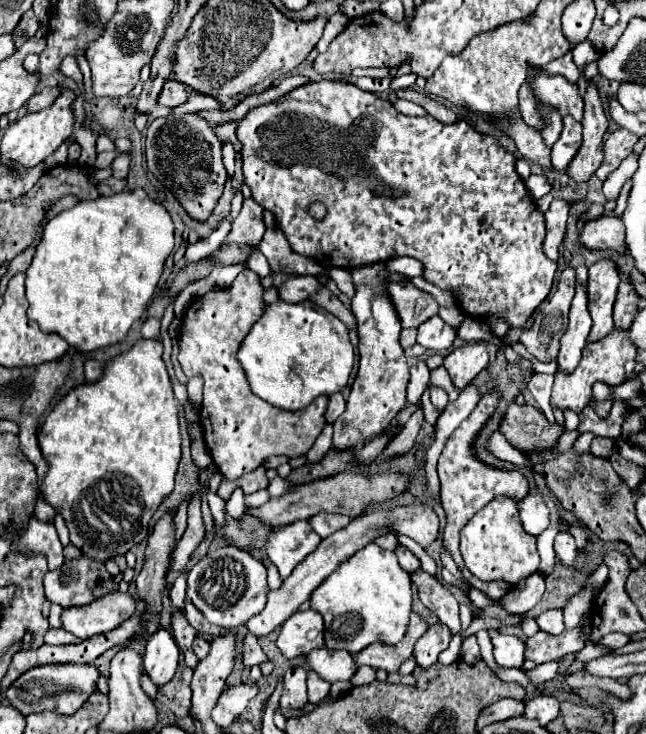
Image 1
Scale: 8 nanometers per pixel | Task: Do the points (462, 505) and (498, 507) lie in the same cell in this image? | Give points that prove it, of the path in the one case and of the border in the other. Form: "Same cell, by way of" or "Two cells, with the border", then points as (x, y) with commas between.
Two cells, with the border (464, 560), (460, 551), (460, 535), (467, 522), (497, 496), (509, 496), (520, 501)

